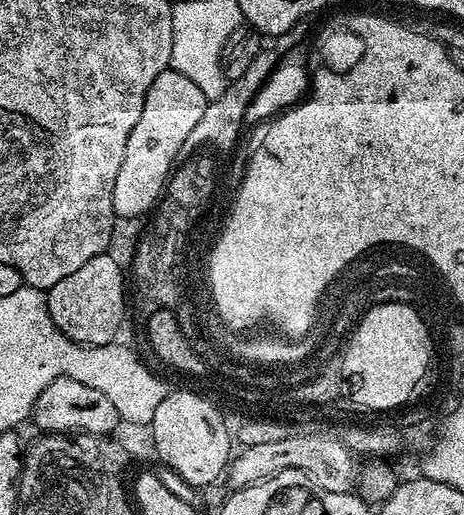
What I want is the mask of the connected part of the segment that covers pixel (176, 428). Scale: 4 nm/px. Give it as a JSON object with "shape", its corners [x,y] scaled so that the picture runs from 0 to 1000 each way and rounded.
{"shape":[[[407,757],[379,761],[364,759],[349,781],[341,781],[341,796],[332,796],[332,812],[323,825],[328,837],[328,862],[336,868],[338,895],[345,901],[366,905],[375,920],[392,920],[409,944],[433,951],[446,950],[446,940],[457,940],[466,930],[485,922],[496,887],[504,878],[504,860],[496,843],[481,831],[476,808],[453,800],[450,784],[440,784],[440,775],[427,763],[414,763]]]}

